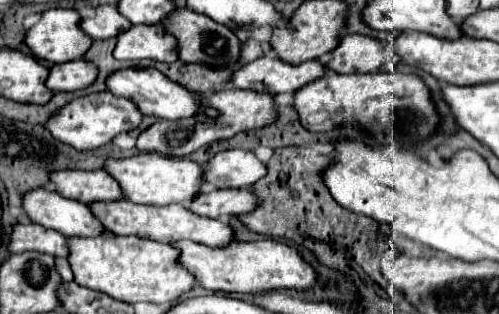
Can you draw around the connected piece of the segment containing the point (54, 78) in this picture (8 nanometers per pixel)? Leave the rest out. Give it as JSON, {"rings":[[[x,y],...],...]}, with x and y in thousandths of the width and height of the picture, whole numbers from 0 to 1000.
{"rings":[[[140,191],[128,204],[108,204],[92,248],[92,274],[104,293],[148,293],[180,274],[192,255],[192,210],[172,191]]]}

